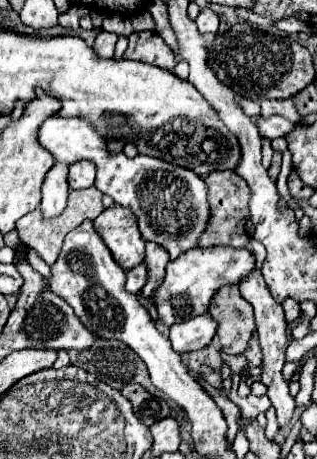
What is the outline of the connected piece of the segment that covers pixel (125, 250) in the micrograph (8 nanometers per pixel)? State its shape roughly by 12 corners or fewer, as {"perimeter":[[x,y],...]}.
{"perimeter":[[105,209],[93,225],[123,269],[143,263],[145,243],[129,209]]}

